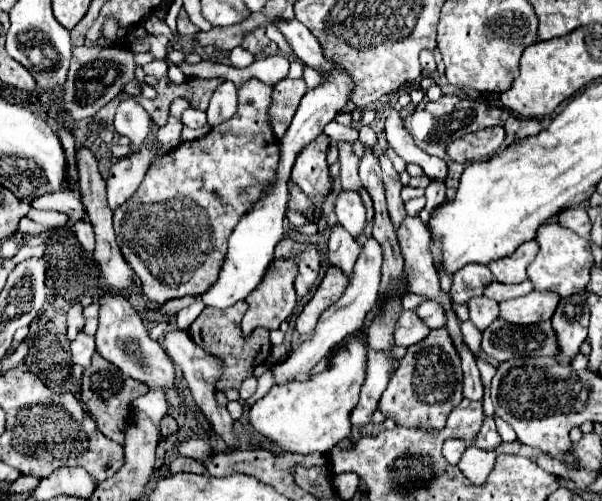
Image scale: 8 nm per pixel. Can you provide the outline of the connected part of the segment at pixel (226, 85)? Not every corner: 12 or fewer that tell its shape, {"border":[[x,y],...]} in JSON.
{"border":[[218,85],[208,107],[208,125],[216,127],[236,113],[236,87]]}

